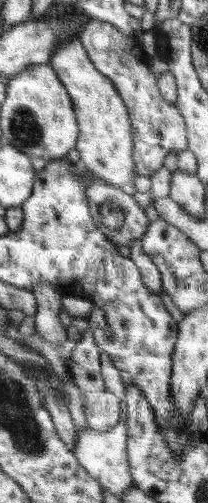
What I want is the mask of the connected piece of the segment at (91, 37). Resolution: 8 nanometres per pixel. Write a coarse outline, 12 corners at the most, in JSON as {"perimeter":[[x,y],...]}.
{"perimeter":[[88,18],[79,40],[121,95],[135,173],[187,150],[138,37]]}

